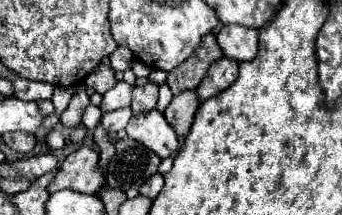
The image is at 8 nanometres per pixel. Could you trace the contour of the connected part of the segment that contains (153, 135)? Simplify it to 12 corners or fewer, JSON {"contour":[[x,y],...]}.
{"contour":[[159,110],[133,116],[129,138],[161,158],[179,148]]}

